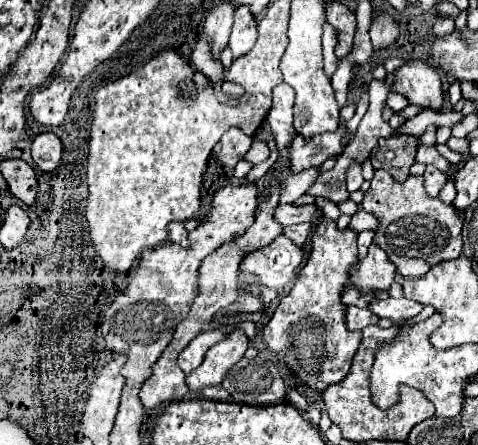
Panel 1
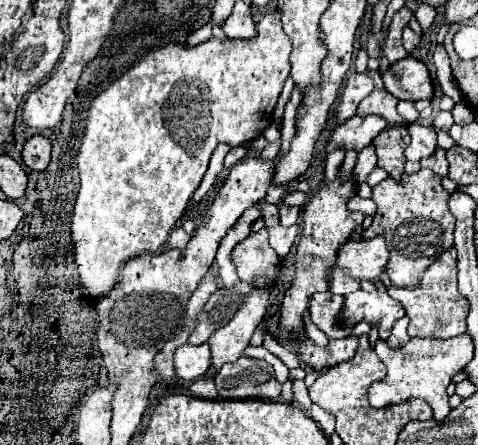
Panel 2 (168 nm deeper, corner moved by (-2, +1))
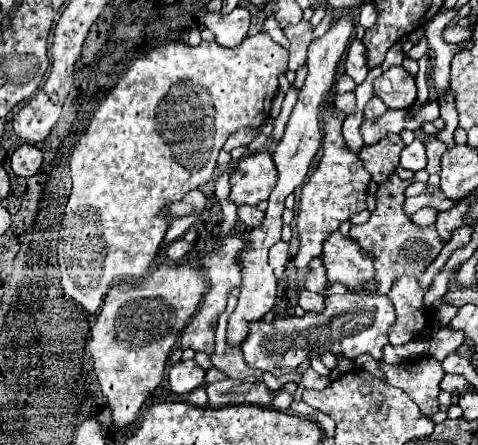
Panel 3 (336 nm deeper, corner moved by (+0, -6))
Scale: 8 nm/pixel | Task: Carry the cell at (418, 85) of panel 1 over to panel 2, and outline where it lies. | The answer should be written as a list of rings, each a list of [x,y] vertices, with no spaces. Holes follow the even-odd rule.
[[[406,56],[392,64],[384,74],[386,90],[398,100],[432,100],[434,98],[434,80],[424,62]]]

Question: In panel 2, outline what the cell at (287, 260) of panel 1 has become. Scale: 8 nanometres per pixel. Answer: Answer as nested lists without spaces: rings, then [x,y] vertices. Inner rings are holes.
[[[262,228],[258,236],[248,236],[232,250],[232,262],[238,270],[240,280],[254,282],[256,278],[268,278],[274,286],[276,278],[282,274],[282,258],[268,244],[268,230]]]

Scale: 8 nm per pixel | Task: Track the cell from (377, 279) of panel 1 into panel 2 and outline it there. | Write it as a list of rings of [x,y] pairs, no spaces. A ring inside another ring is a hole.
[[[382,236],[356,242],[348,240],[348,244],[342,246],[342,252],[338,252],[338,262],[342,270],[346,270],[356,280],[370,280],[378,282],[380,274],[384,272],[388,262],[388,248]]]

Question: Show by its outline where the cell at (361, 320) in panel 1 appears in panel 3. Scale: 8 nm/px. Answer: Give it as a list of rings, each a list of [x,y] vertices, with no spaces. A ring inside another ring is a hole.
[[[302,291],[298,303],[302,301],[302,309],[304,311],[322,311],[324,309],[324,295],[318,293],[310,293],[310,291]]]

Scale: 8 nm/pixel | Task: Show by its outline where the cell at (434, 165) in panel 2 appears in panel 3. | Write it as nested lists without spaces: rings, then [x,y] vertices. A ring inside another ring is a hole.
[[[432,137],[432,139],[428,139],[428,141],[424,143],[424,147],[426,147],[426,153],[428,153],[426,171],[428,171],[430,175],[432,175],[432,173],[438,173],[438,171],[440,171],[440,157],[444,155],[446,145],[444,145],[440,139]]]

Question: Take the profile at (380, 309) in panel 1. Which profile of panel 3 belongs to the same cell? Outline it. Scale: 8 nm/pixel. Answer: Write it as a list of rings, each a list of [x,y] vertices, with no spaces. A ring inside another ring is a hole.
[[[328,295],[326,307],[320,313],[306,313],[302,317],[276,317],[270,323],[262,319],[250,323],[250,331],[240,349],[248,367],[268,371],[274,377],[296,373],[296,369],[308,361],[310,351],[314,351],[316,355],[342,355],[346,359],[356,359],[358,355],[368,353],[378,361],[382,357],[382,347],[388,343],[388,327],[394,323],[394,319],[396,313],[392,301],[386,295]]]

